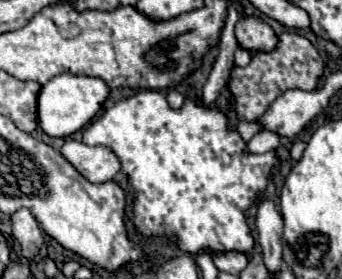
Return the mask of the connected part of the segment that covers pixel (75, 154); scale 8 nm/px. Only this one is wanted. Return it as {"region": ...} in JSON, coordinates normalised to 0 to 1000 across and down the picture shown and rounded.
{"region":[[[199,495],[181,552],[263,652],[316,652],[357,609],[345,559],[316,523],[251,523]]]}

